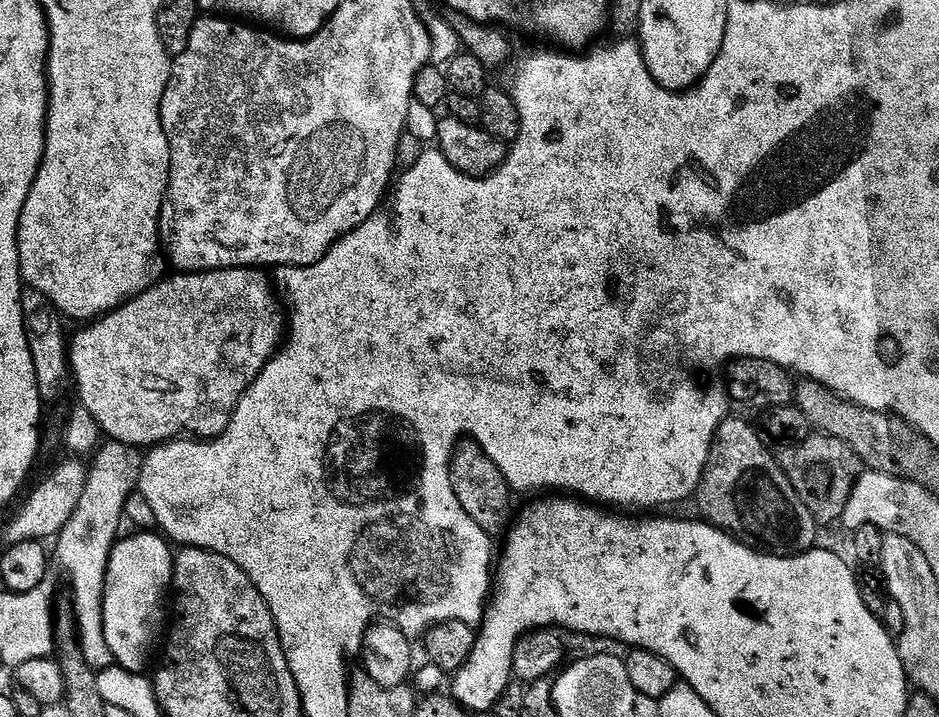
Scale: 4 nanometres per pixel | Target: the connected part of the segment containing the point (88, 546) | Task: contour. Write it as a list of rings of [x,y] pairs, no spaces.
[[[115,442],[107,443],[105,446],[95,457],[97,460],[90,464],[86,490],[82,494],[82,502],[78,502],[78,510],[74,510],[70,522],[62,525],[54,540],[54,545],[56,544],[55,563],[57,560],[61,569],[76,572],[76,580],[95,580],[99,586],[103,585],[104,576],[108,572],[108,559],[112,553],[112,547],[121,535],[120,520],[125,519],[125,504],[137,487],[138,474],[144,471],[144,456],[137,449]]]

